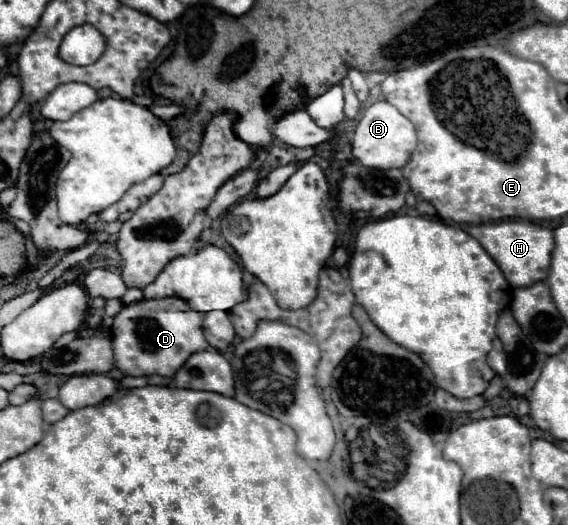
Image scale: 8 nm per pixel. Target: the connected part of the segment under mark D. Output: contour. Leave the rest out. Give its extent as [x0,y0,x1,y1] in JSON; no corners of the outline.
[110,298,208,378]

